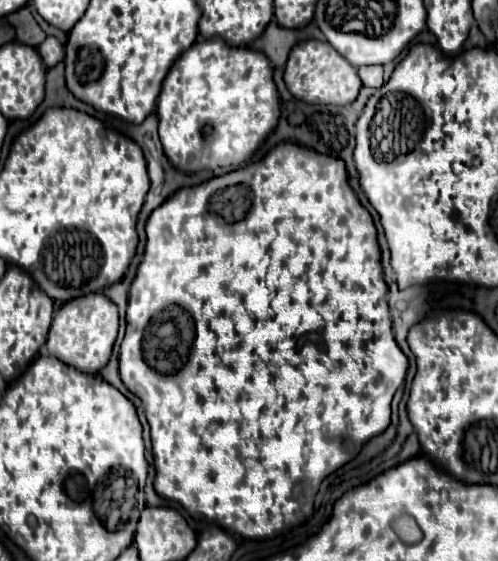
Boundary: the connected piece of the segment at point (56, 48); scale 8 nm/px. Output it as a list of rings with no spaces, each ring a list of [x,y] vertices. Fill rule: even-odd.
[[[48,36],[40,46],[38,46],[38,54],[42,56],[44,64],[48,68],[52,68],[56,62],[60,62],[64,58],[64,50],[60,46],[60,42],[54,36]]]

